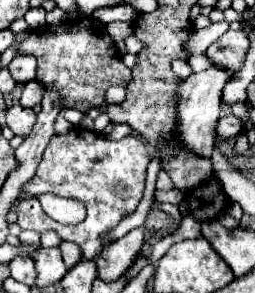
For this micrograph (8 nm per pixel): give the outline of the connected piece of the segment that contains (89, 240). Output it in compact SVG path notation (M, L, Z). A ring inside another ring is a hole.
M75 127L69 135L51 137L37 173L25 185L25 191L33 197L17 203L21 229L31 229L37 233L53 229L63 241L77 243L85 259L93 259L101 251L101 235L113 229L125 215L133 213L143 199L149 159L151 155L147 145L135 135L129 135L121 141L109 141L101 133ZM41 193L55 193L59 197L81 201L87 207L87 219L79 225L61 225L53 221L41 209L41 203L37 199Z

